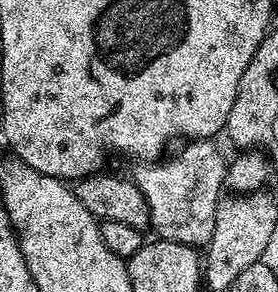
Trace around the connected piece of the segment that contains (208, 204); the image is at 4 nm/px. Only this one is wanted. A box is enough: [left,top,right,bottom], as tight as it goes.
[132,138,228,246]

